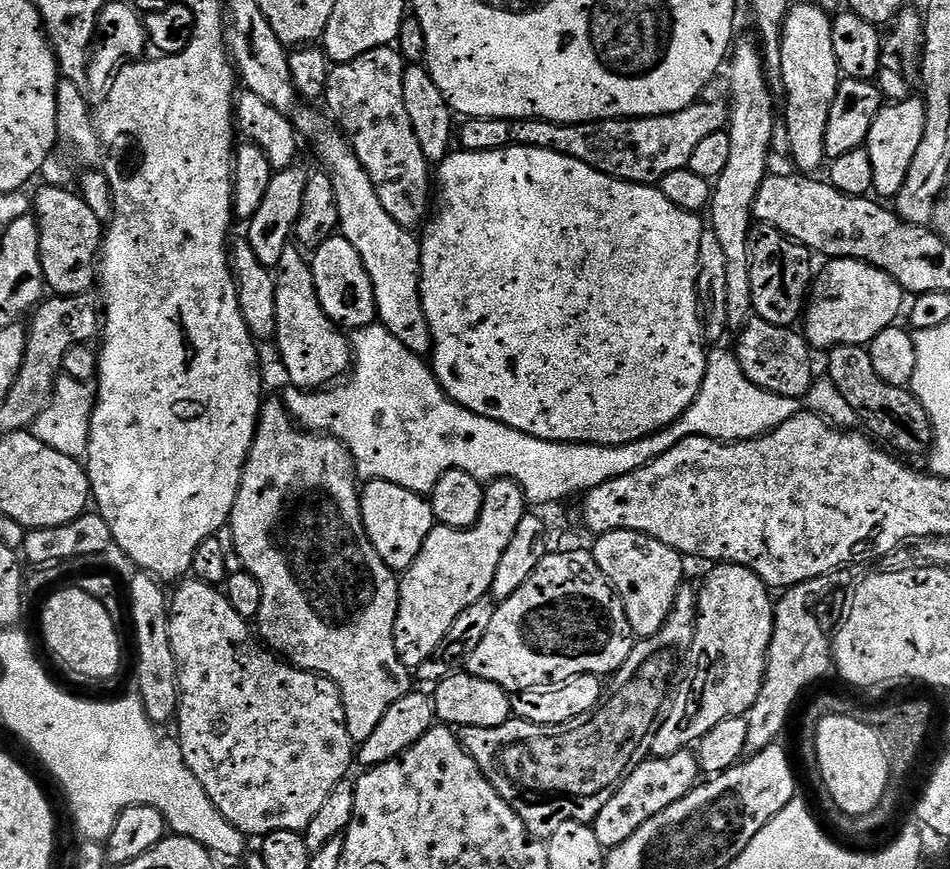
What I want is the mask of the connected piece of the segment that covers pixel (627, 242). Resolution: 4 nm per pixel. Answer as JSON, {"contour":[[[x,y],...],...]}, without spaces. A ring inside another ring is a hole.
{"contour":[[[509,146],[495,148],[489,152],[452,150],[449,151],[445,160],[440,161],[438,171],[440,171],[440,209],[437,212],[435,209],[434,215],[423,225],[422,233],[424,232],[424,236],[419,237],[420,297],[422,298],[422,306],[426,310],[428,325],[432,331],[430,367],[436,373],[436,381],[444,388],[444,393],[454,403],[461,404],[466,410],[470,410],[474,414],[496,420],[500,424],[530,434],[534,438],[553,440],[559,444],[629,444],[635,440],[644,440],[652,433],[661,432],[663,428],[670,427],[694,402],[708,369],[709,349],[704,348],[706,337],[702,323],[702,309],[696,293],[696,283],[700,277],[700,243],[702,242],[702,234],[706,230],[705,221],[703,224],[700,221],[701,217],[695,212],[687,212],[678,206],[674,206],[674,202],[670,202],[670,198],[666,198],[666,194],[662,194],[659,187],[651,184],[631,184],[625,180],[615,180],[590,166],[586,166],[586,162],[578,162],[566,154],[558,154],[548,148]]]}

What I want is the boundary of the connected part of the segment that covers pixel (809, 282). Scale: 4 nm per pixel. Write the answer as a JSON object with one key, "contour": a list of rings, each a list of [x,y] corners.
{"contour":[[[753,223],[752,232],[748,235],[750,250],[750,286],[752,287],[752,311],[766,322],[777,324],[783,328],[795,325],[801,319],[814,283],[814,268],[812,272],[813,253],[803,244],[792,240],[785,232],[777,230],[773,224]]]}

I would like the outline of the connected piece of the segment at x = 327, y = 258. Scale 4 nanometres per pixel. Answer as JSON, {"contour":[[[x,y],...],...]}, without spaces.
{"contour":[[[334,234],[326,242],[318,245],[311,253],[310,263],[318,301],[333,323],[344,330],[355,330],[364,328],[377,319],[376,298],[370,274],[366,272],[358,250],[350,246],[344,235]]]}

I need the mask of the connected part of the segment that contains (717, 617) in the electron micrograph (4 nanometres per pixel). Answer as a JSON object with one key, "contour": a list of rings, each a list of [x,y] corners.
{"contour":[[[720,562],[713,568],[716,569],[705,578],[704,585],[699,585],[698,588],[696,598],[696,629],[694,630],[694,646],[692,647],[690,671],[687,673],[686,679],[681,683],[679,690],[674,693],[674,699],[665,715],[662,726],[658,730],[658,734],[654,734],[654,742],[652,743],[651,751],[652,756],[669,756],[670,754],[678,754],[679,752],[691,749],[703,736],[710,734],[710,730],[714,730],[714,726],[718,726],[718,722],[722,722],[731,716],[744,716],[748,713],[754,706],[754,702],[762,690],[762,682],[764,681],[766,666],[768,665],[768,647],[772,641],[774,618],[776,617],[773,593],[770,591],[768,585],[762,582],[760,575],[746,566]]]}

